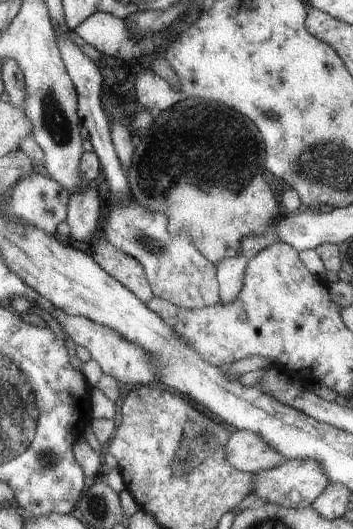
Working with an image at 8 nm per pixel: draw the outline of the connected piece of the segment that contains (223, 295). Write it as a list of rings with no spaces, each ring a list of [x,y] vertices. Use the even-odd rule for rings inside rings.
[[[240,254],[233,258],[226,257],[216,263],[220,280],[220,305],[226,305],[240,295],[244,287],[243,281],[246,279],[248,261]]]

